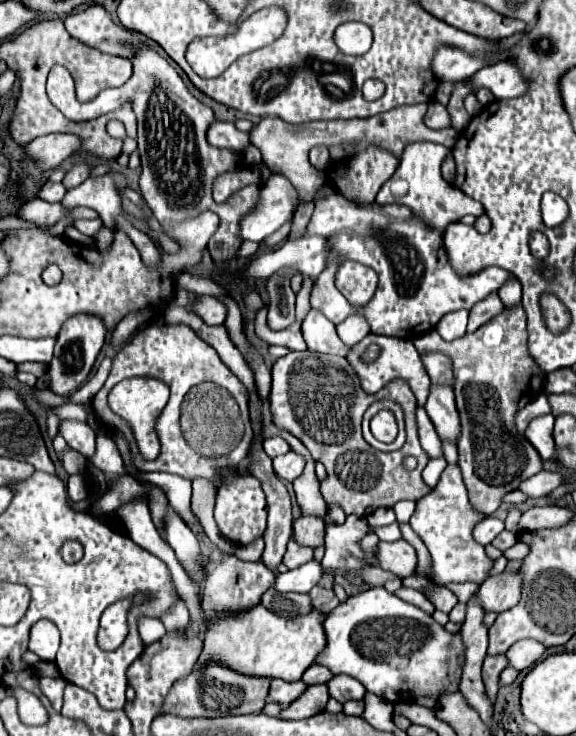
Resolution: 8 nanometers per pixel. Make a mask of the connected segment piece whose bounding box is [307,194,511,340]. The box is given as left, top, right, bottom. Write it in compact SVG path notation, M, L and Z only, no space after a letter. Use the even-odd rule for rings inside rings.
M333 194L315 206L313 216L307 224L307 234L323 236L327 240L327 248L329 248L329 256L327 256L329 262L327 262L325 270L319 274L319 278L315 280L315 286L311 290L311 306L317 308L319 312L323 312L333 324L343 322L347 316L361 314L369 322L371 332L375 332L375 334L397 336L397 338L407 338L407 340L419 338L421 334L433 330L447 312L461 310L461 308L469 310L475 302L479 302L487 294L497 292L501 288L501 284L511 276L511 272L495 268L495 266L487 266L485 270L479 270L471 276L459 276L449 262L443 234L437 234L437 230L431 230L423 218L419 218L411 208L407 208L403 204L377 204L377 202L355 204L339 194ZM345 260L361 262L361 264L373 268L379 276L375 296L363 306L351 306L349 300L335 286L335 274Z

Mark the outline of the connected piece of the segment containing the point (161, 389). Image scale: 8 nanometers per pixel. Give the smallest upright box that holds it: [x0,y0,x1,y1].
[109,378,170,460]

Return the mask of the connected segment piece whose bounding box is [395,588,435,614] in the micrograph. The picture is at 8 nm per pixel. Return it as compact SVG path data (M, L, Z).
M399 588L399 590L395 592L395 596L399 596L401 600L405 600L405 602L409 602L409 604L415 604L417 608L425 610L427 614L433 614L433 610L435 610L435 606L433 606L421 592L417 592L417 590L413 590L413 588Z

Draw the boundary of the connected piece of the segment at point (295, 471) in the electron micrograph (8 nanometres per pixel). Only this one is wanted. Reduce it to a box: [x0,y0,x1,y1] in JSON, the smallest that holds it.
[273,452,305,480]

